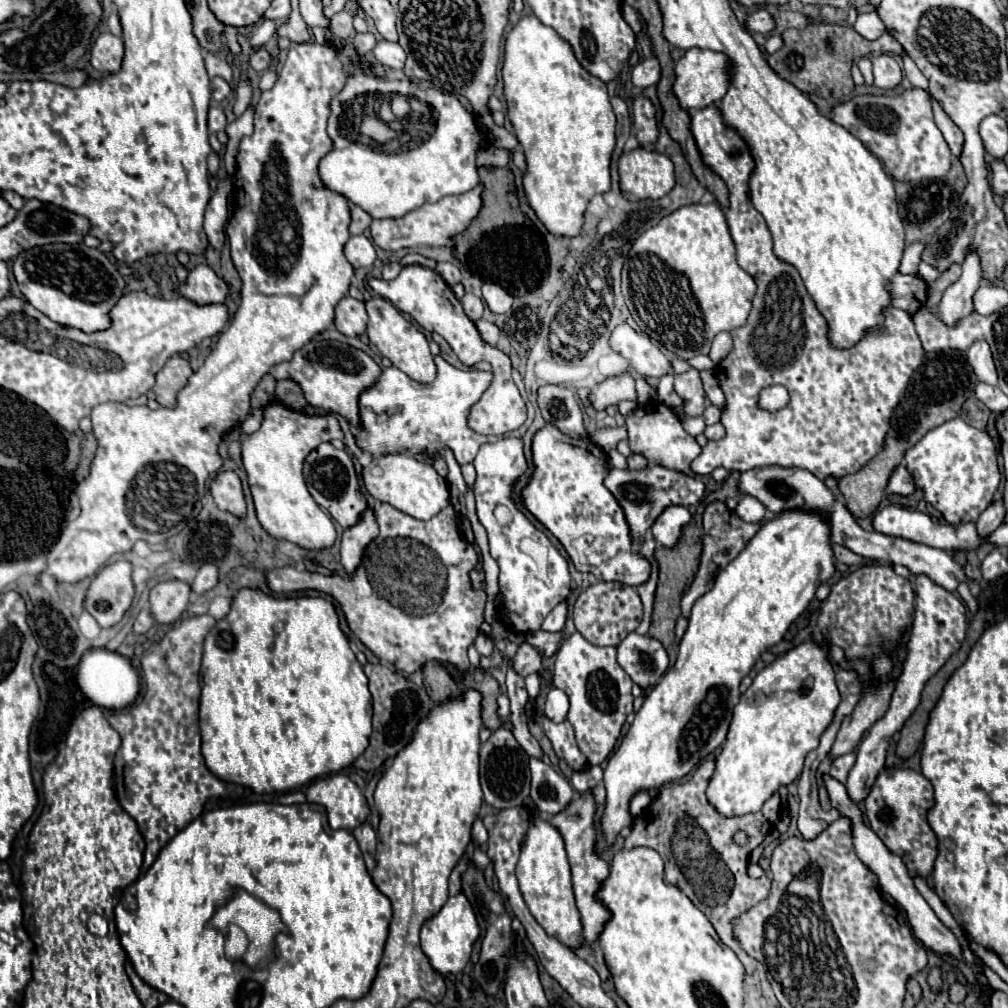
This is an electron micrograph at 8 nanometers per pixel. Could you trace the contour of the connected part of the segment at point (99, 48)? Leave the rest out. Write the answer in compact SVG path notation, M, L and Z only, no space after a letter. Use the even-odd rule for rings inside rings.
M103 32L91 50L91 64L101 72L117 72L123 60L123 40L111 32Z

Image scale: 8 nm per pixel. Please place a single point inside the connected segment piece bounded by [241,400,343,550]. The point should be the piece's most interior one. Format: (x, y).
(273, 456)

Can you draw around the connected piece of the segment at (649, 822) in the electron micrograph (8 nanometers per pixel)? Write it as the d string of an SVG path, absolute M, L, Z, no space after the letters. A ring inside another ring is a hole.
M703 760L701 766L685 780L665 784L659 796L649 804L649 808L635 820L631 826L631 834L625 838L625 848L649 846L661 854L665 862L665 882L677 886L681 892L689 896L689 900L709 918L719 940L729 946L737 958L745 966L745 974L753 974L757 970L757 960L747 956L741 946L733 940L731 920L741 912L753 908L761 902L771 888L771 880L765 876L763 880L755 880L747 874L749 852L757 848L763 838L777 826L781 816L781 798L775 792L763 806L763 810L725 818L721 816L707 800L705 790L713 776L715 760ZM737 830L745 830L749 836L747 846L737 846L733 842L733 834Z

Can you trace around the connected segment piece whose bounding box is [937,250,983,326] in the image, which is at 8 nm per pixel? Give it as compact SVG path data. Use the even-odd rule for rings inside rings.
M969 250L963 260L963 274L961 278L951 284L937 308L937 314L945 324L955 324L969 312L973 312L973 294L983 282L983 270L981 270L981 258L977 250Z

